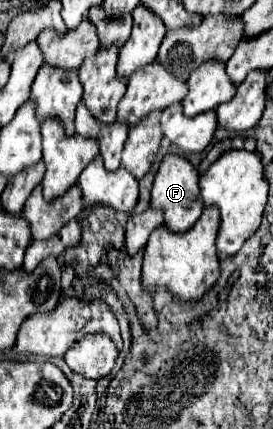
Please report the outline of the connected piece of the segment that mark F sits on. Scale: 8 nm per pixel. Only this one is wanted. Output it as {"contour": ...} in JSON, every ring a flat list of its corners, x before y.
{"contour":[[165,156,159,166,159,172,155,174,149,206,153,210,161,210,165,214,165,226,175,234,183,234,185,230,191,230,203,212,197,180,199,180,197,170,191,166,189,160,185,160,181,156]]}

